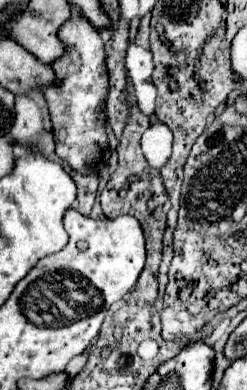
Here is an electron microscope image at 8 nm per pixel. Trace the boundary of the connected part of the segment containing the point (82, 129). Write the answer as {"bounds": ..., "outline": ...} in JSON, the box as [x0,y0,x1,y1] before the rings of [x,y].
{"bounds":[44,16,108,174],"outline":[[[72,16],[60,28],[60,38],[66,44],[66,54],[50,64],[56,72],[56,84],[44,88],[44,98],[50,108],[50,120],[56,140],[56,154],[80,174],[98,174],[94,170],[104,162],[108,164],[108,134],[106,134],[106,100],[108,100],[108,68],[104,38],[88,20]]]}

